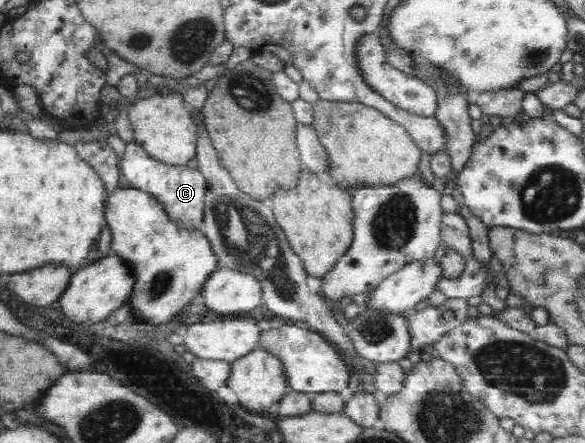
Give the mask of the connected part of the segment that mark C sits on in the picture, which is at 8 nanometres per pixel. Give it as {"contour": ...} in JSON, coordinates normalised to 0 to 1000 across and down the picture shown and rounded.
{"contour":[[[231,318],[215,325],[214,343],[207,357],[210,397],[221,411],[222,424],[232,424],[258,436],[279,456],[280,472],[294,499],[308,512],[342,515],[347,506],[352,472],[352,445],[359,418],[340,379],[321,379],[318,372],[287,372],[270,363]]]}

